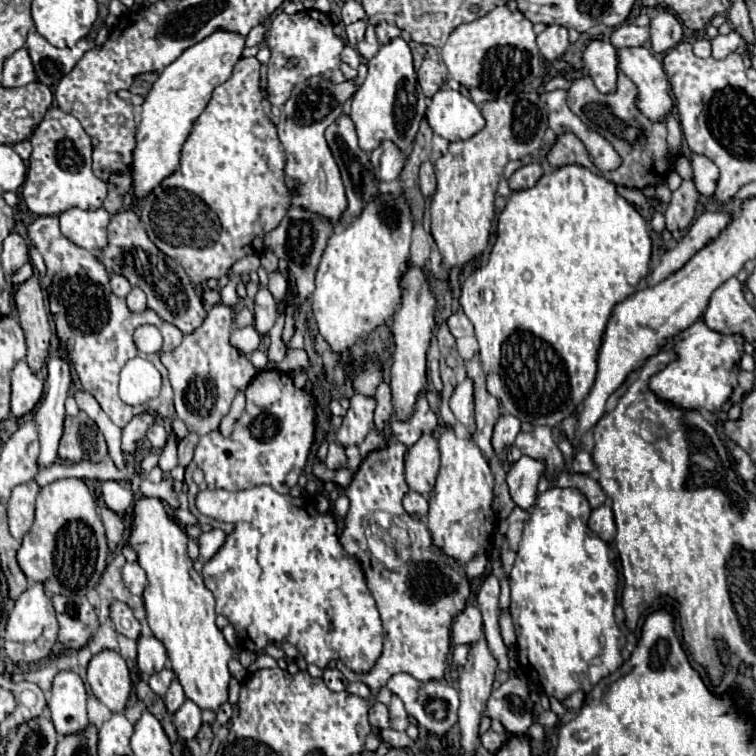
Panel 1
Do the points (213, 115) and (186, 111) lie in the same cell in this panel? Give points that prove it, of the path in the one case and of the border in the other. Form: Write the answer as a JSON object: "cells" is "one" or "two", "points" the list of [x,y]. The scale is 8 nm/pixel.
{"cells":"two","points":[[180,166],[181,151],[184,142],[186,142],[192,131],[194,122],[206,109],[214,88],[230,79],[235,65]]}

